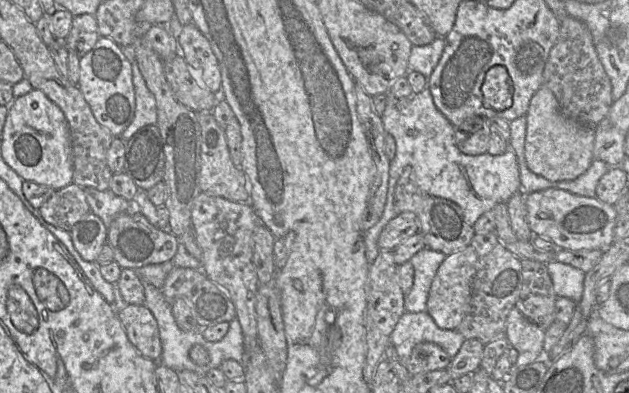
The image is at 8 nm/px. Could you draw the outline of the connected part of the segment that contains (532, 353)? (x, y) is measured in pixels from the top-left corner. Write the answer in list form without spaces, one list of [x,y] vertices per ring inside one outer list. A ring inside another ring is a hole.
[[[514,307],[508,315],[505,336],[511,347],[518,351],[517,362],[511,365],[509,374],[533,363],[544,354],[545,330],[528,320],[517,307]]]

